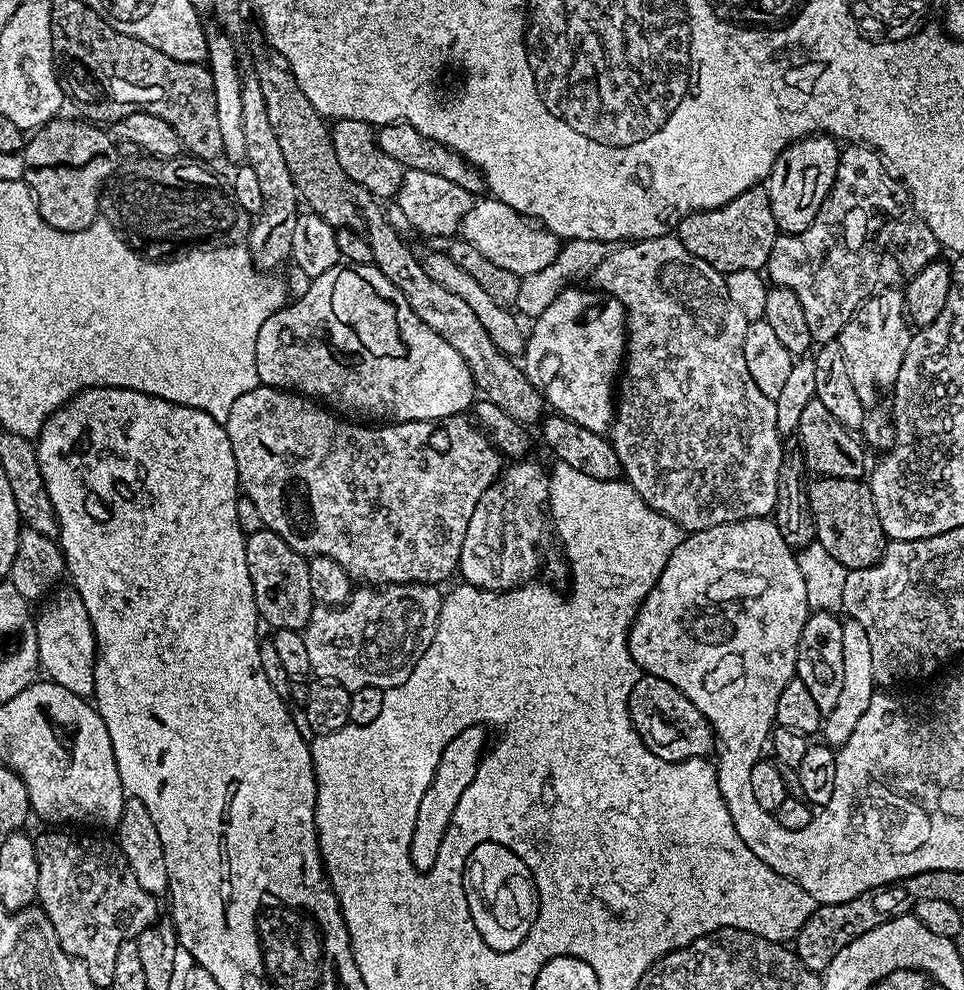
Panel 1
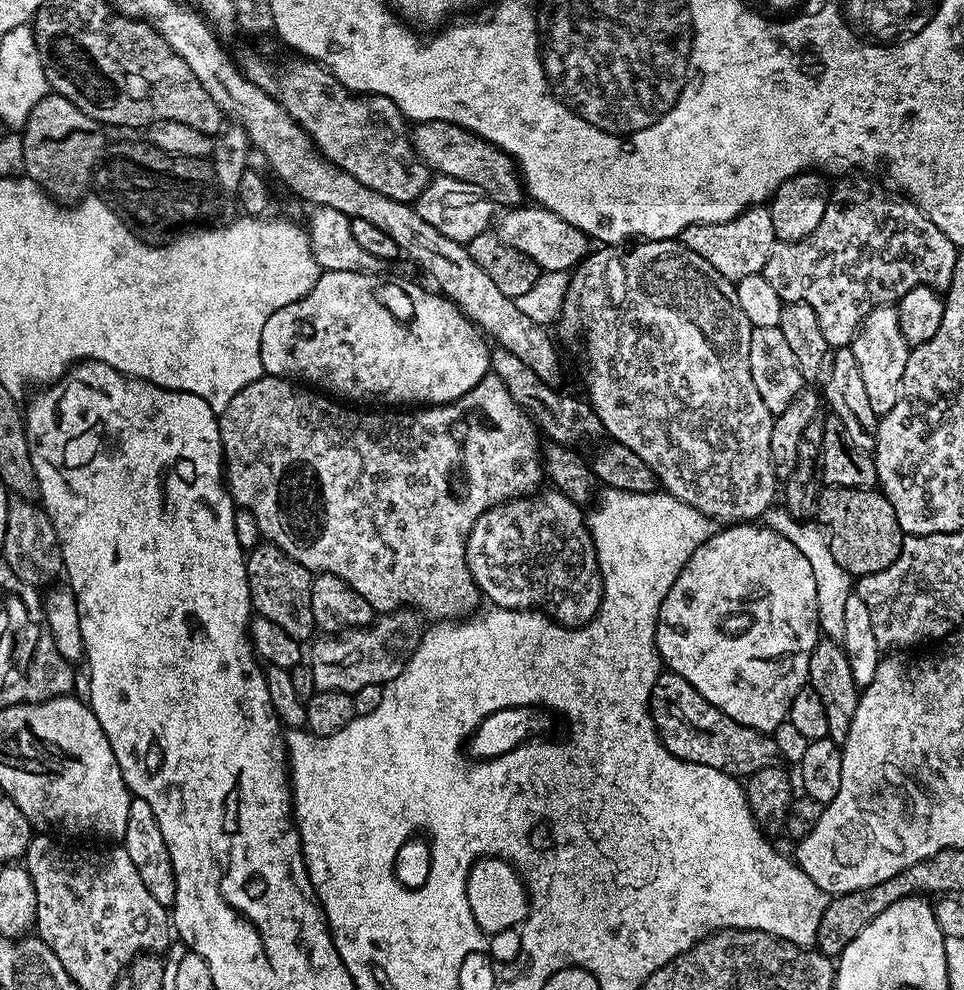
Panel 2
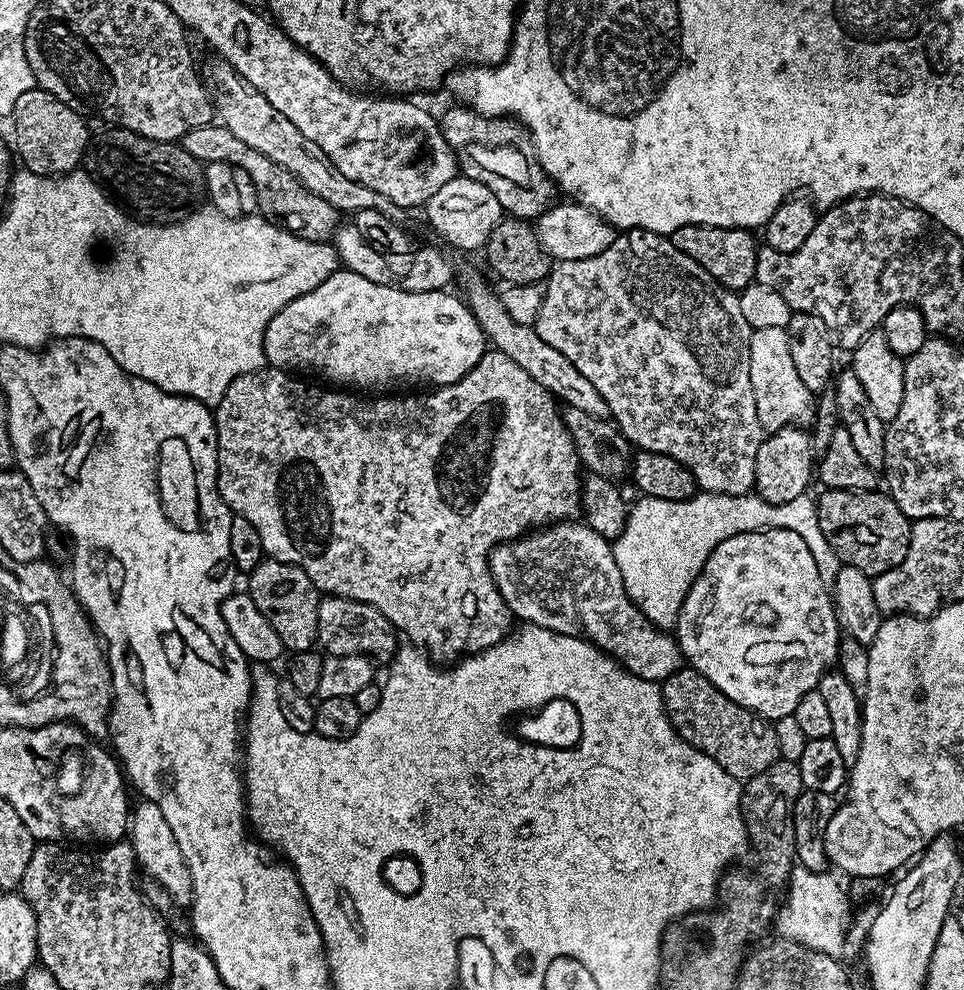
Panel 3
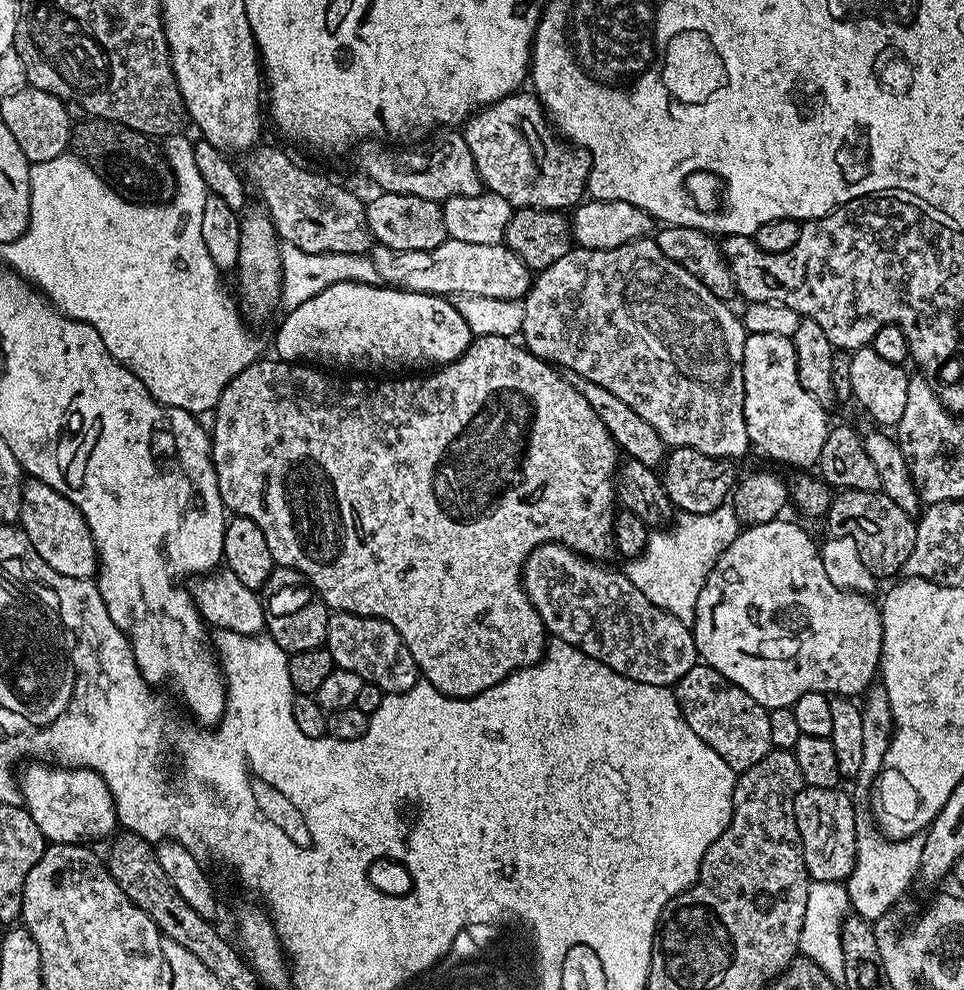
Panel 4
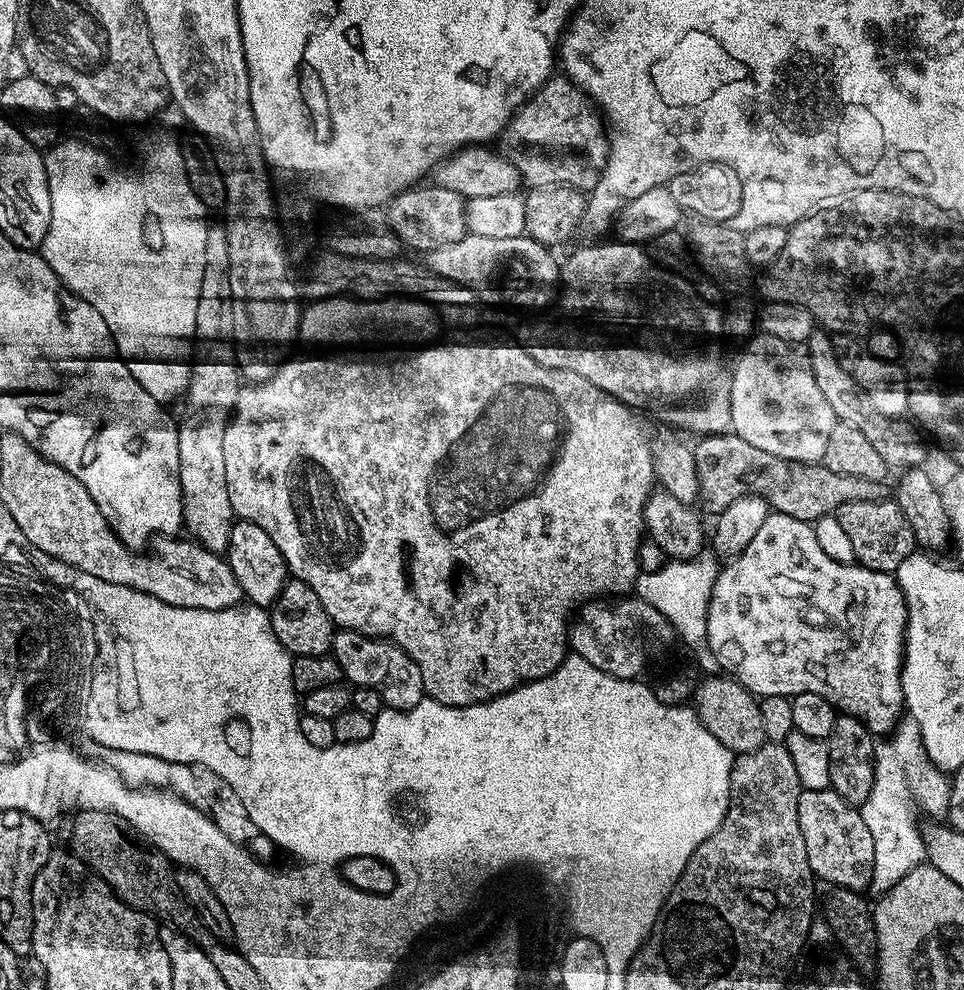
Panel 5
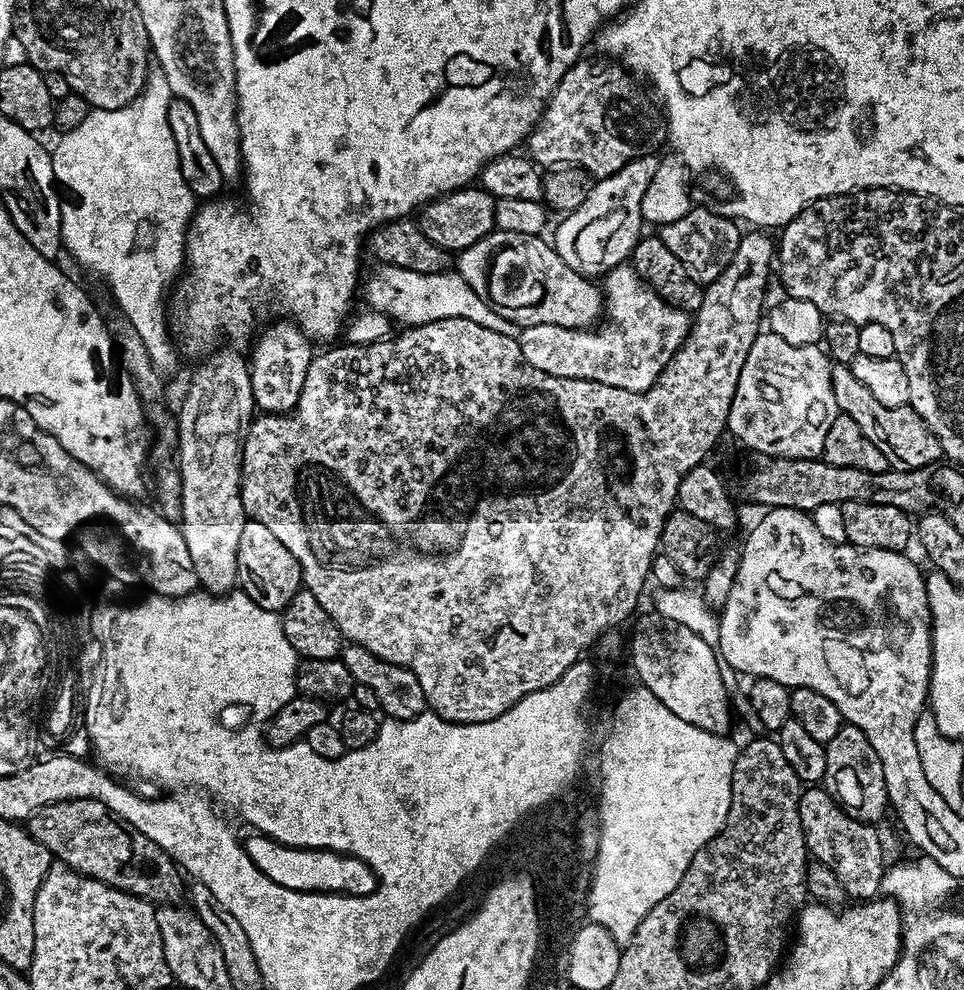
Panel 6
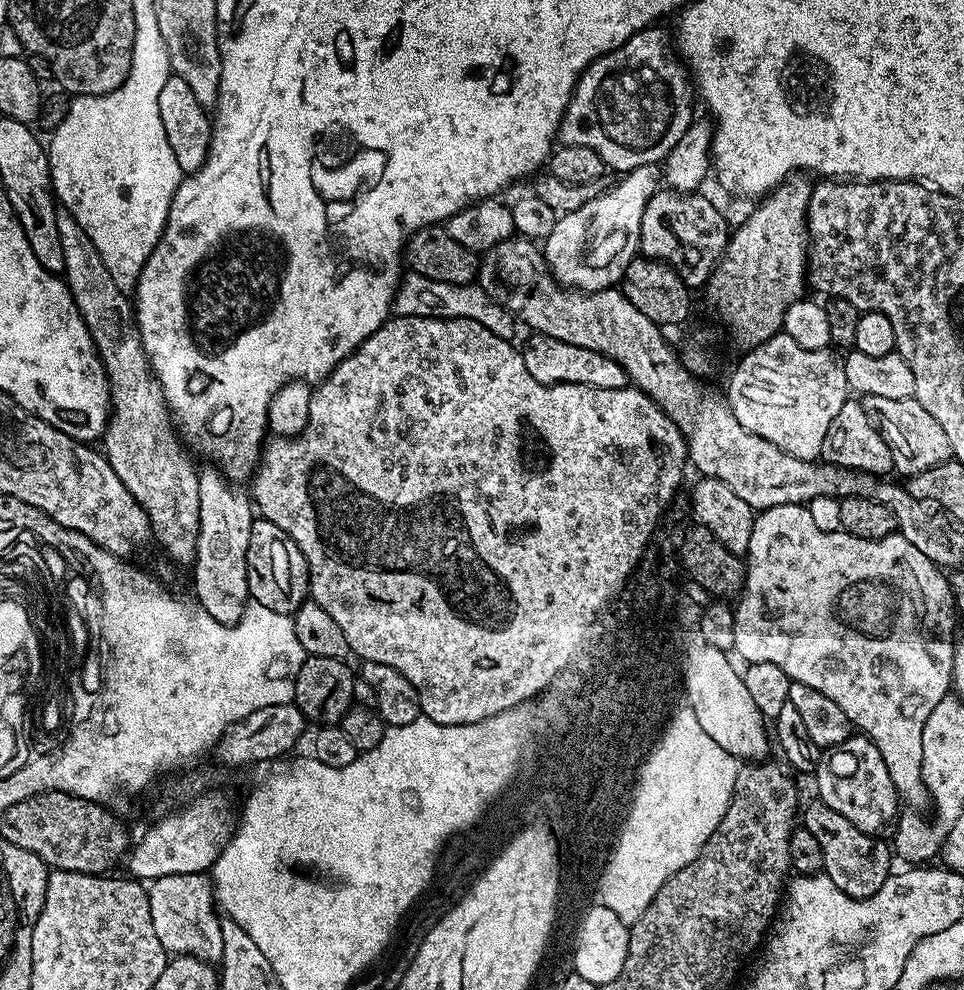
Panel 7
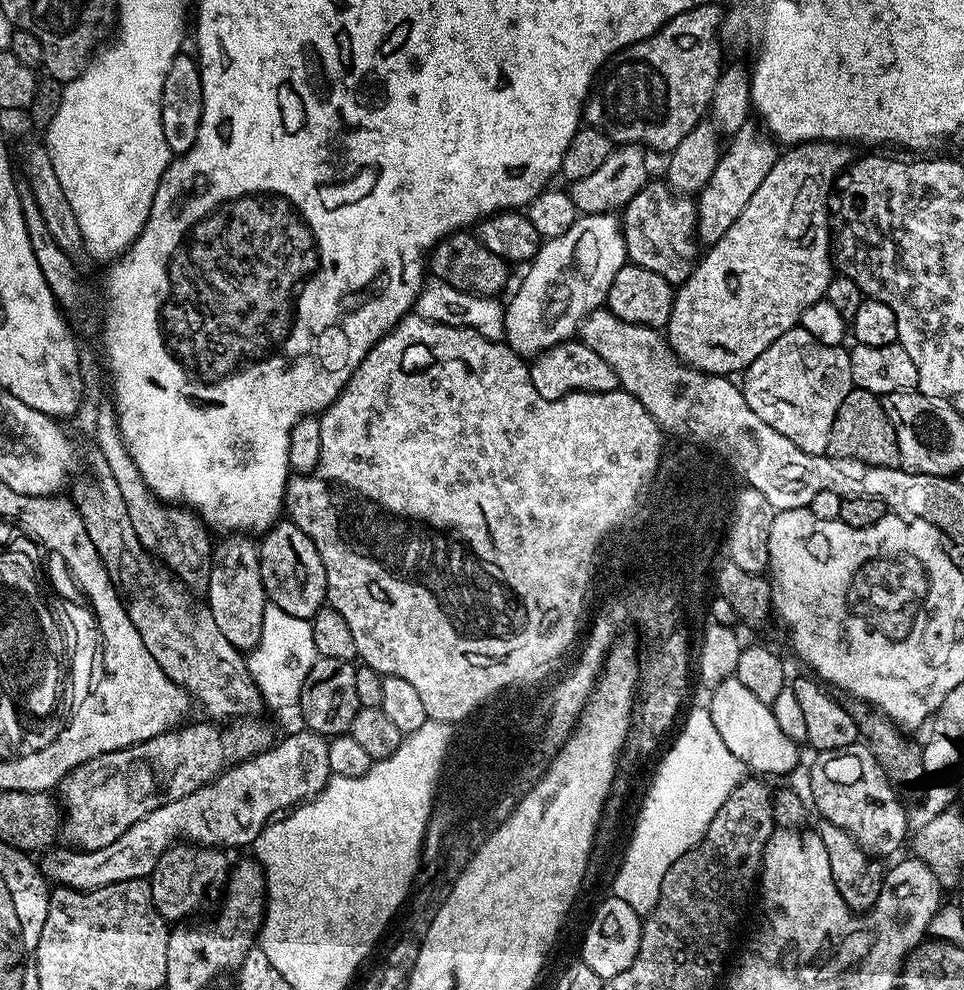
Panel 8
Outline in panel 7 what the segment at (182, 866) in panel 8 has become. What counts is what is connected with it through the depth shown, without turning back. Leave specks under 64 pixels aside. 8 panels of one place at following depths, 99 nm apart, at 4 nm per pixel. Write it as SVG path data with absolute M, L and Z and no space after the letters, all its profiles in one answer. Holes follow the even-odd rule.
M205 873L170 874L147 885L150 902L150 922L154 922L154 930L158 934L158 942L162 942L165 952L178 956L195 956L209 962L219 961L222 954L222 926L216 903L216 893L212 891L212 881Z

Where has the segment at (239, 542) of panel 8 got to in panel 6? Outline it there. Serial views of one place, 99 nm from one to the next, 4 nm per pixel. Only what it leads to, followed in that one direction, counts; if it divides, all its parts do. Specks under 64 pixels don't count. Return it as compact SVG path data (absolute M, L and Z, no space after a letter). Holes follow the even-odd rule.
M224 347L209 351L199 361L201 364L193 370L176 421L178 467L182 486L178 527L186 538L186 550L190 550L190 562L194 562L199 587L213 596L231 593L238 584L238 542L242 542L242 526L246 519L240 493L240 461L244 433L254 419L254 413L248 409L248 396L252 393L249 361L245 355L243 358L234 349Z

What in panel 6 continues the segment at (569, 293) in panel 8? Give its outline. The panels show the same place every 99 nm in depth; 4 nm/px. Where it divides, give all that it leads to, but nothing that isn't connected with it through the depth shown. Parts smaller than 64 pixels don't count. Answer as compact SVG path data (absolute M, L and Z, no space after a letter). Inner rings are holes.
M652 158L631 160L613 176L597 179L586 202L561 219L564 221L556 228L554 247L570 270L580 276L603 278L631 257L642 235L642 200L656 165L657 161Z

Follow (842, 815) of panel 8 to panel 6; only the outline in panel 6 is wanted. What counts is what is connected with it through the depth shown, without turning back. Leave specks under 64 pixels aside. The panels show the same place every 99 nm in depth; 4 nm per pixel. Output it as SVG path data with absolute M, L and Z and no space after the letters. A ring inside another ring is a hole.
M845 723L826 745L826 774L822 784L842 811L864 824L875 825L876 820L883 818L884 811L886 813L889 811L882 762L878 762L878 754L874 746L870 746L866 734L862 734L862 730L858 730L850 723Z

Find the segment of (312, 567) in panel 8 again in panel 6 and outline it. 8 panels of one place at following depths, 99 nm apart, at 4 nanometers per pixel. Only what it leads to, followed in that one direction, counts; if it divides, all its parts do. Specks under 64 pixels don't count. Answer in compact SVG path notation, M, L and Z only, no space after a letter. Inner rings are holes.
M254 518L245 519L242 526L242 542L238 542L238 574L236 575L239 587L262 610L283 613L284 607L294 598L296 592L301 591L302 577L300 574L300 563Z

